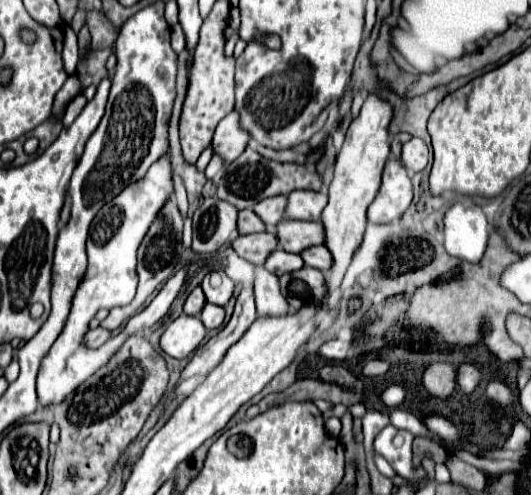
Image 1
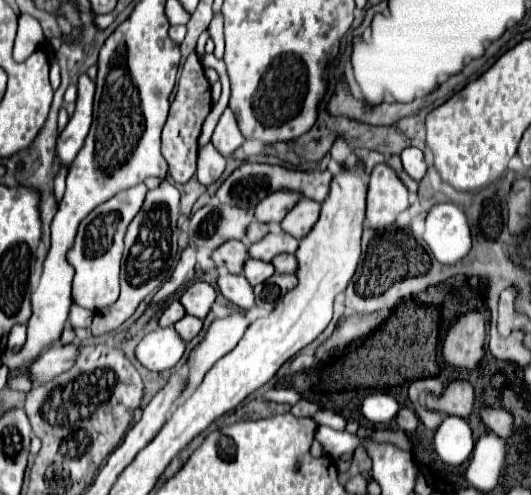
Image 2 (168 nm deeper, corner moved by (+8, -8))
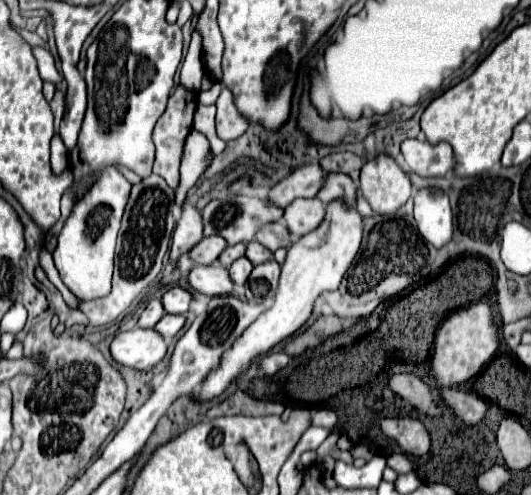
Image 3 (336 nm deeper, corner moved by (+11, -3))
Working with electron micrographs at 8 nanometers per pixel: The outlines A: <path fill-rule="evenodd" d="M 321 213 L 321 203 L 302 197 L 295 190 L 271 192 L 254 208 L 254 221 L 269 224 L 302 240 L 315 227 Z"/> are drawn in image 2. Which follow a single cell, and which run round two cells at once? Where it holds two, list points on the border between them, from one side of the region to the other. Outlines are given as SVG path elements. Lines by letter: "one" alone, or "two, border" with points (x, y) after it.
A: two, border (302, 197), (282, 218), (278, 225), (279, 227)

